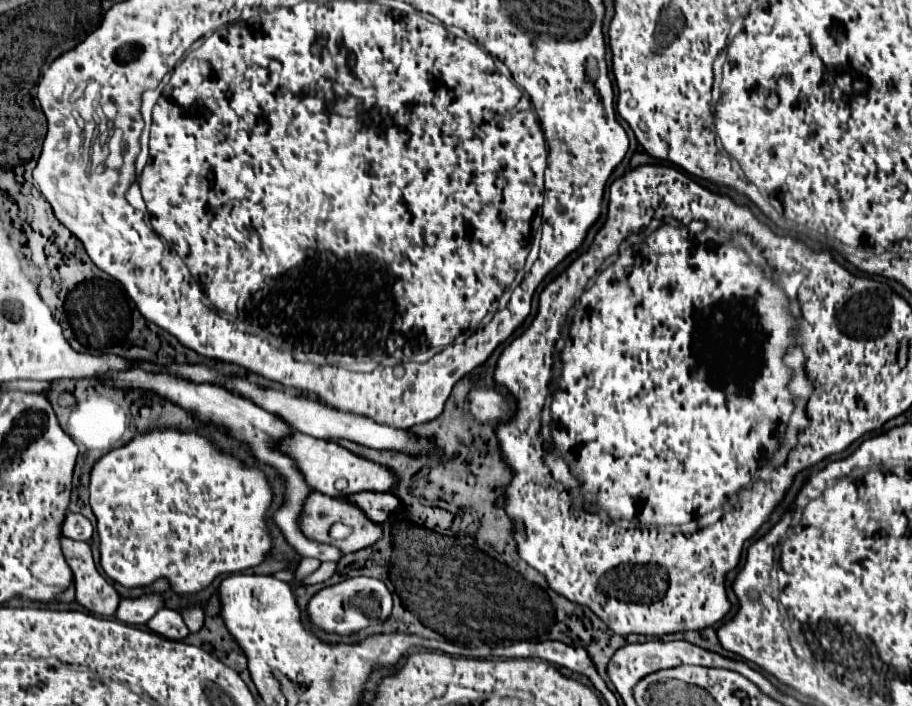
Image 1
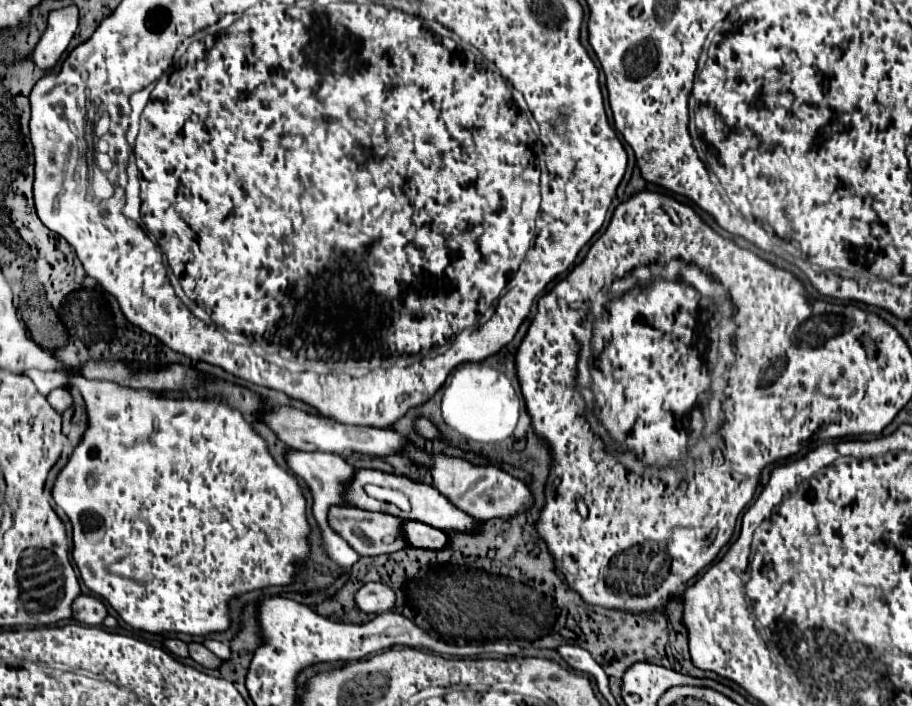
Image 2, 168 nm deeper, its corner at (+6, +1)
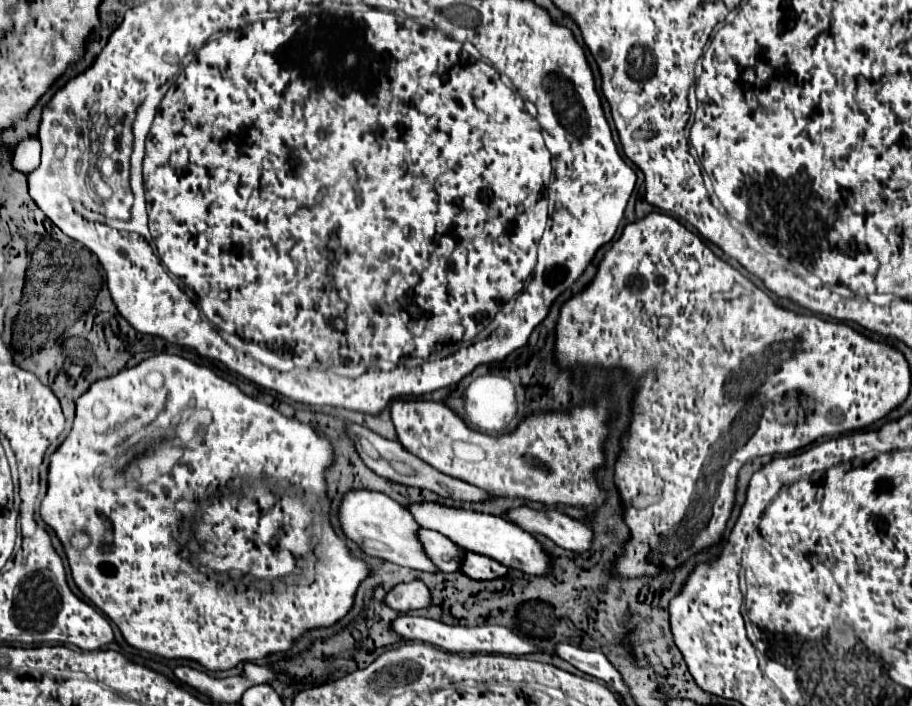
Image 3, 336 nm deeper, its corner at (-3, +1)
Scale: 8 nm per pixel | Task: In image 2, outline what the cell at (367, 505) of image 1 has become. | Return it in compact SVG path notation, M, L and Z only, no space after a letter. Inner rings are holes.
M408 520L404 524L404 538L412 546L426 548L426 550L444 550L450 546L450 538L442 530L436 530L428 524L414 522L414 520Z

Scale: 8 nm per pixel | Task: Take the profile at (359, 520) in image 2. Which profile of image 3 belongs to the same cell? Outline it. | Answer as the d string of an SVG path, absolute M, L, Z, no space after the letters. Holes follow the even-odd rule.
M419 528L417 536L419 536L419 542L421 542L425 554L431 558L431 562L439 570L443 570L443 572L457 572L459 570L461 548L457 544L447 540L447 536L433 532L433 530L425 530L425 528Z

